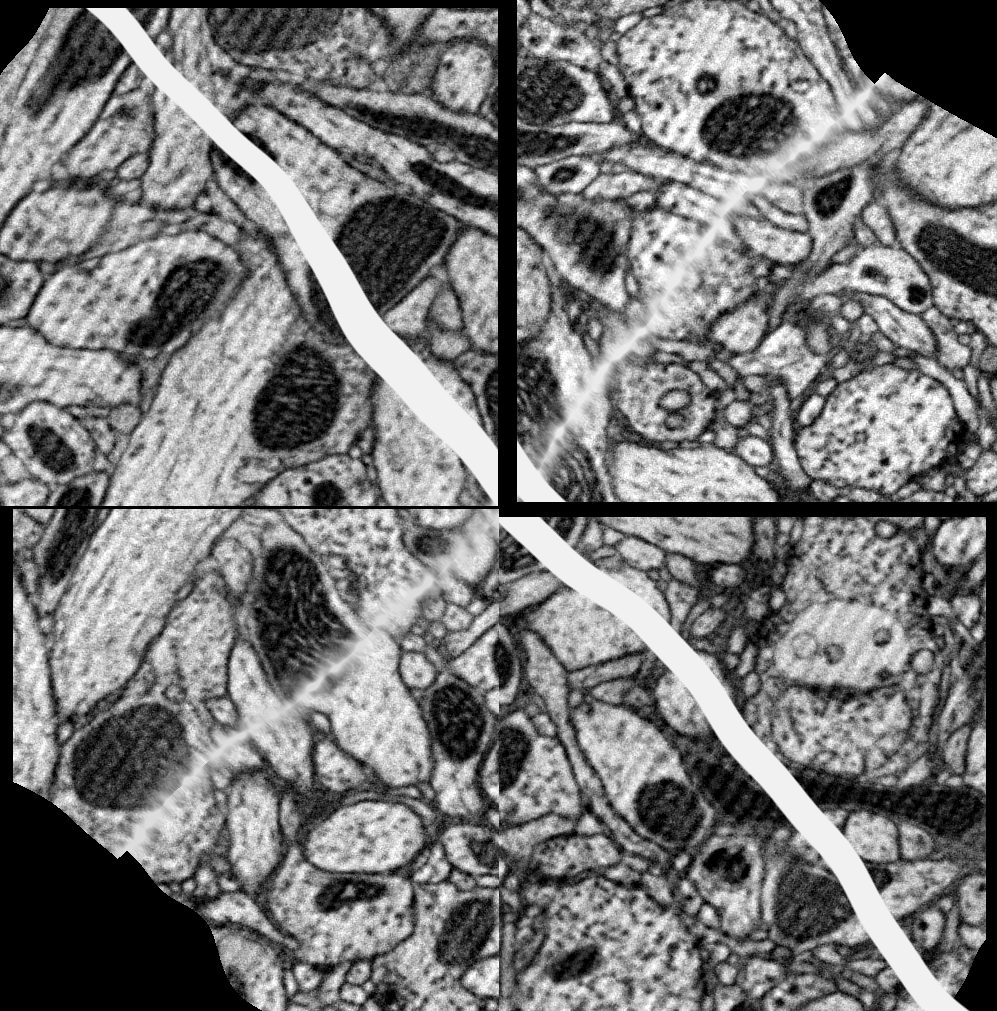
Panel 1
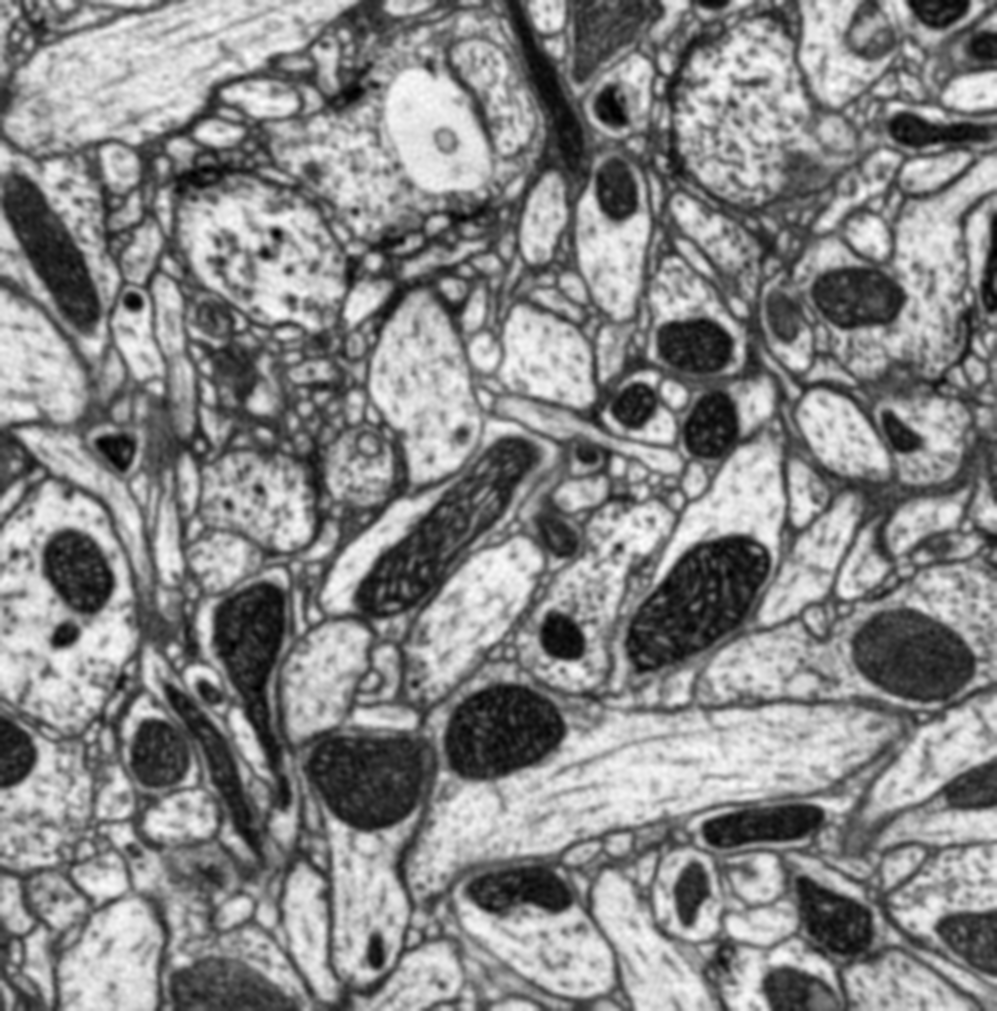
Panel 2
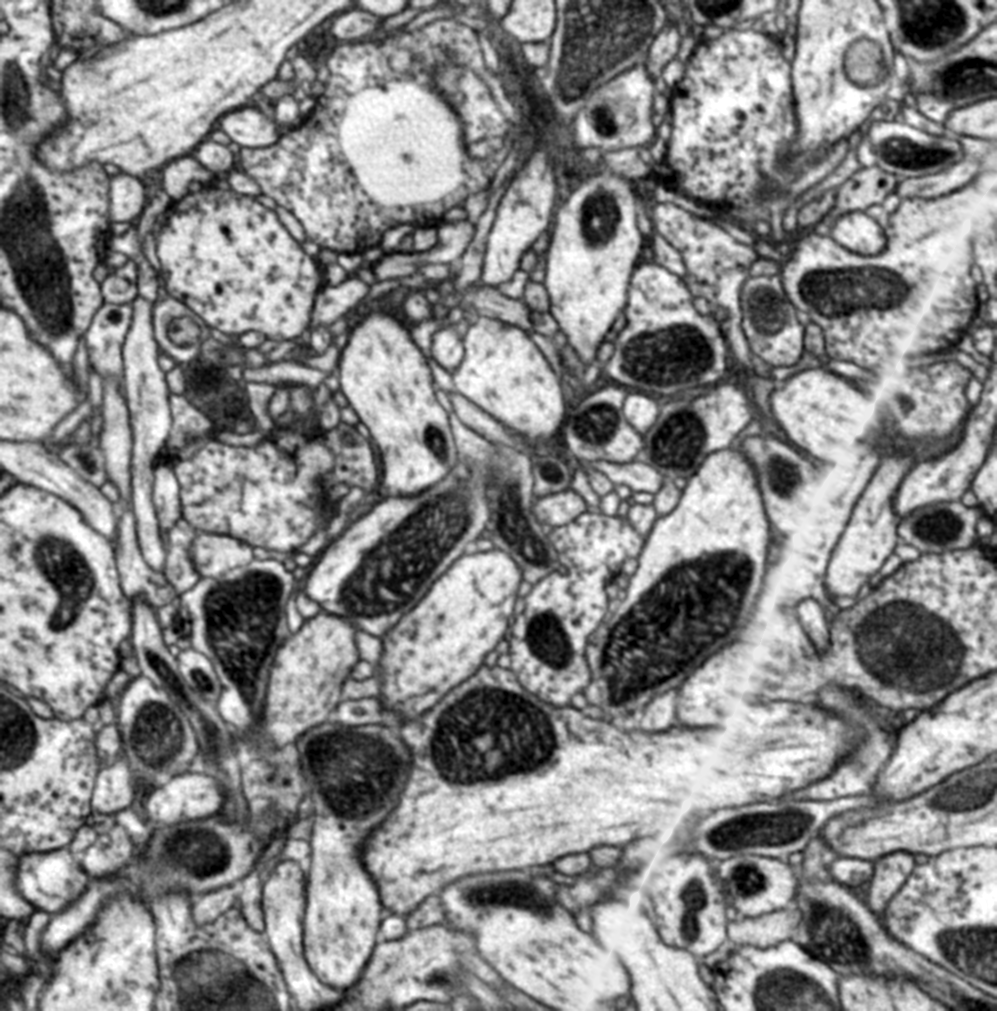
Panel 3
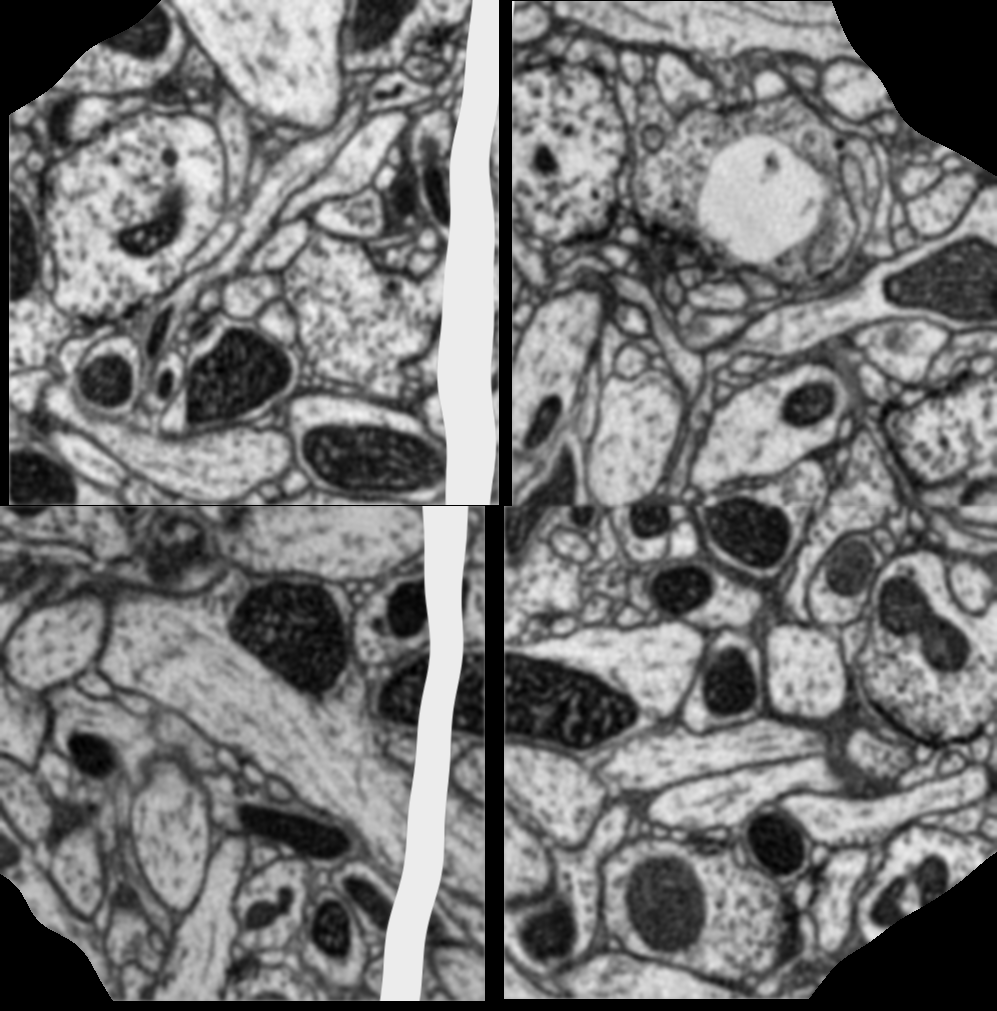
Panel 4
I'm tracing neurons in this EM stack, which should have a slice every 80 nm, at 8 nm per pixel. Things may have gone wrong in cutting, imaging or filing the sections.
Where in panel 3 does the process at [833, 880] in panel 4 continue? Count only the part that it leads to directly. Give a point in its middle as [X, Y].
[992, 487]

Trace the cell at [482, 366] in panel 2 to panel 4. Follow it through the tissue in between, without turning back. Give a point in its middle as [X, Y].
[631, 362]

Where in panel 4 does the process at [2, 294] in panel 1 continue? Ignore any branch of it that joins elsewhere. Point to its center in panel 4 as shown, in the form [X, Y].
[127, 939]

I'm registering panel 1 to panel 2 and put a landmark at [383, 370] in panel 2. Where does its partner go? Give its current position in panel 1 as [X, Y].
[728, 465]

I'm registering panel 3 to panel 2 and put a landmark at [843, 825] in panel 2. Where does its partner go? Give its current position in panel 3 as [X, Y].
[836, 828]

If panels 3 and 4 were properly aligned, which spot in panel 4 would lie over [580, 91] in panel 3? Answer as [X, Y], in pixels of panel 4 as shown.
[905, 302]

